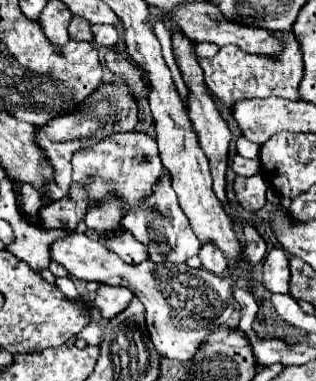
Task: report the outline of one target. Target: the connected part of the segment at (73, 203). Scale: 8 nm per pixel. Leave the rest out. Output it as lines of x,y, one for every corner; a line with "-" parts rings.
71,185
71,195
41,209
41,229
75,229
85,213
87,193
81,189
81,185

